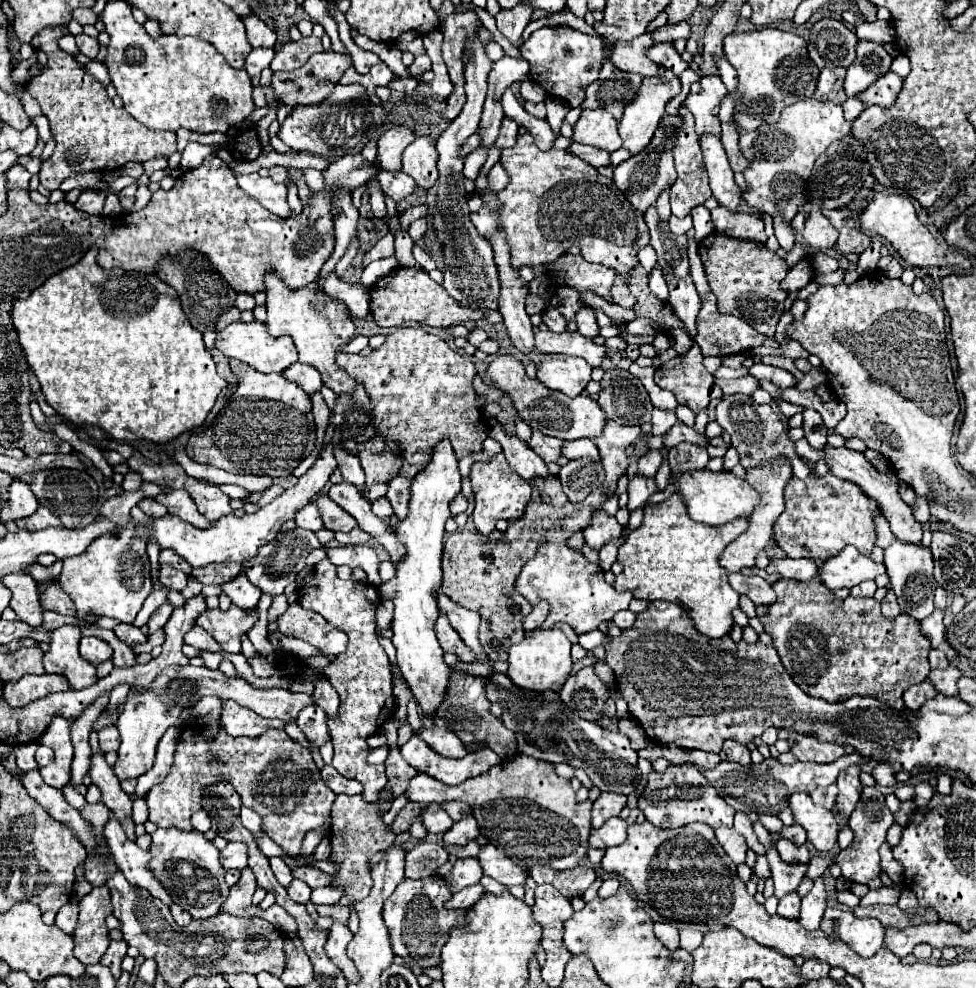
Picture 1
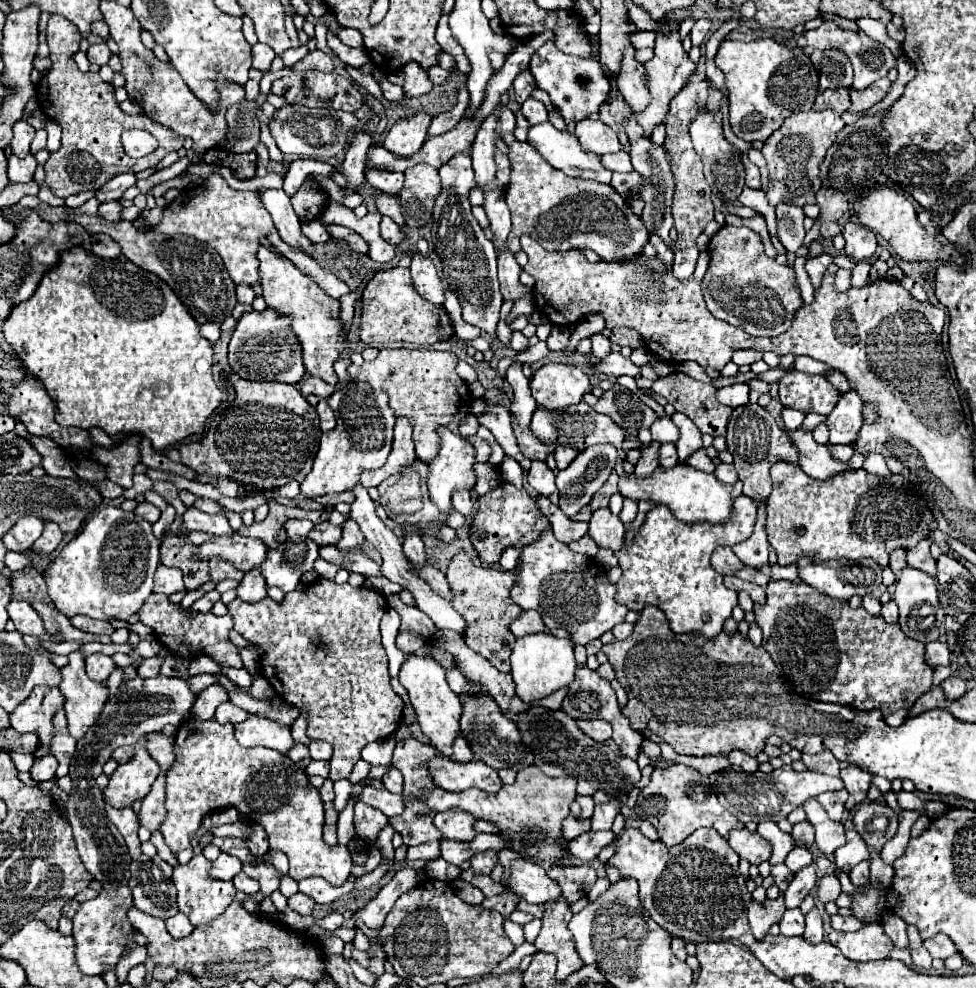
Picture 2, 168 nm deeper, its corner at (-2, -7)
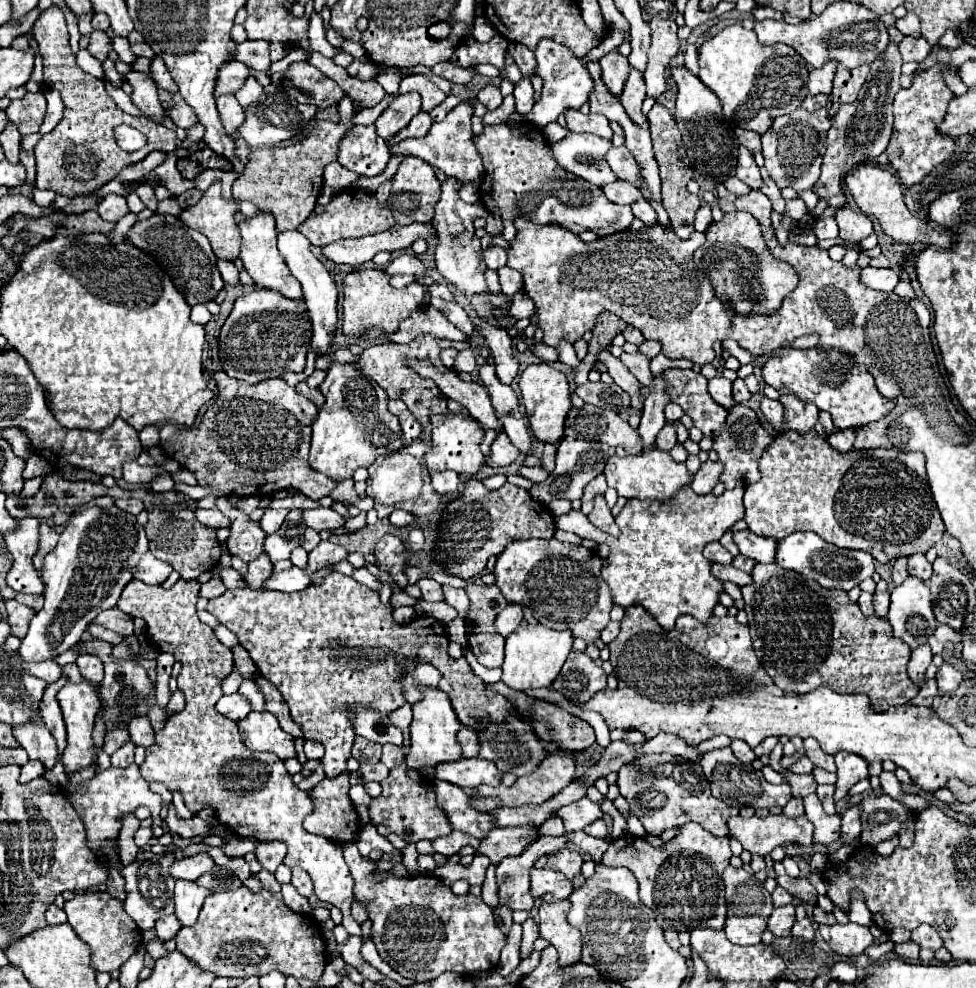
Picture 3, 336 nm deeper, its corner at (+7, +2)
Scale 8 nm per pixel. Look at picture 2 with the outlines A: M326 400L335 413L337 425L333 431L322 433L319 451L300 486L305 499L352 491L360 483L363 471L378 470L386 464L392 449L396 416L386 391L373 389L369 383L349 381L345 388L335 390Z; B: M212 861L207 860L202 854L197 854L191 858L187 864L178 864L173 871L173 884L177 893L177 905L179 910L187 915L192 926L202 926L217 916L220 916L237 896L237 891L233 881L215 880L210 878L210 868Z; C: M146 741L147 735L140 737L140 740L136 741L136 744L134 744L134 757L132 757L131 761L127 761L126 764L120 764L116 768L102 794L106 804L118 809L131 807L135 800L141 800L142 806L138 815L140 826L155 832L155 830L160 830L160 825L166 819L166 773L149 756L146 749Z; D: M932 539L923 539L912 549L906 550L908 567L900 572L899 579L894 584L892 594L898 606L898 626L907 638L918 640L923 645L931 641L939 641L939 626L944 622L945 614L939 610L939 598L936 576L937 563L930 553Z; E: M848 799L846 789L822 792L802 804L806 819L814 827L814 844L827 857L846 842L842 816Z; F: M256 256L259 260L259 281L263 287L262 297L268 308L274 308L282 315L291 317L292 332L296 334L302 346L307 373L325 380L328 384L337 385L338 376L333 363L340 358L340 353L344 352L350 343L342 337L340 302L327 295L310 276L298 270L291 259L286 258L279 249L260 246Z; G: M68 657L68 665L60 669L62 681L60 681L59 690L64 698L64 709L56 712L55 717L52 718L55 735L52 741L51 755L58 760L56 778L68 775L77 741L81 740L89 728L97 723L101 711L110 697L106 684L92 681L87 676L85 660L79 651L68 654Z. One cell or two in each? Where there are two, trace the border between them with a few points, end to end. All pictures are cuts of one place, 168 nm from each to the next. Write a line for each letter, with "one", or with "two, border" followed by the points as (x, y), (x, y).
A: one
B: one
C: two, border (161, 770), (148, 792), (142, 798), (142, 801)
D: two, border (908, 567), (915, 567), (935, 577)
E: two, border (816, 798), (818, 803), (834, 821), (841, 822)
F: one
G: two, border (64, 709), (67, 731), (76, 741)

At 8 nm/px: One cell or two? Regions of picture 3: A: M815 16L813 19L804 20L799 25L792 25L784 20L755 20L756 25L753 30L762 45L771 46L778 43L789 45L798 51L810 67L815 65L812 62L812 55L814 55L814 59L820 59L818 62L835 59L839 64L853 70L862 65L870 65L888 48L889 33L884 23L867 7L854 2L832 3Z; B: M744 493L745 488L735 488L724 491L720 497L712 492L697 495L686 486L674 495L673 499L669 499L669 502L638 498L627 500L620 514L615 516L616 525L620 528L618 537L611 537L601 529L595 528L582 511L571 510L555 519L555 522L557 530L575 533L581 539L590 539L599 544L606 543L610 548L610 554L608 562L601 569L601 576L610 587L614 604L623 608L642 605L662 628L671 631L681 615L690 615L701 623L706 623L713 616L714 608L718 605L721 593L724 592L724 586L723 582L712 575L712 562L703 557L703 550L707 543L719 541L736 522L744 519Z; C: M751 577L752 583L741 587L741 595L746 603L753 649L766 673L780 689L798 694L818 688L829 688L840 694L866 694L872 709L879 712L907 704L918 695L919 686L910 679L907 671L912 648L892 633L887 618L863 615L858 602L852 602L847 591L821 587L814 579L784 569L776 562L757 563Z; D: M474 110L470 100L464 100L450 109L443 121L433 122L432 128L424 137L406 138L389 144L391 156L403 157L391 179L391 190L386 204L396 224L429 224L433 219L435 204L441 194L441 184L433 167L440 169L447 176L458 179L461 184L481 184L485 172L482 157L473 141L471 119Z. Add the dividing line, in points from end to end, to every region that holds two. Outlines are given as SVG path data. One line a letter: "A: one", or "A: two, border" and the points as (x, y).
A: one
B: one
C: one
D: two, border (403, 157), (405, 155), (421, 157), (432, 167)

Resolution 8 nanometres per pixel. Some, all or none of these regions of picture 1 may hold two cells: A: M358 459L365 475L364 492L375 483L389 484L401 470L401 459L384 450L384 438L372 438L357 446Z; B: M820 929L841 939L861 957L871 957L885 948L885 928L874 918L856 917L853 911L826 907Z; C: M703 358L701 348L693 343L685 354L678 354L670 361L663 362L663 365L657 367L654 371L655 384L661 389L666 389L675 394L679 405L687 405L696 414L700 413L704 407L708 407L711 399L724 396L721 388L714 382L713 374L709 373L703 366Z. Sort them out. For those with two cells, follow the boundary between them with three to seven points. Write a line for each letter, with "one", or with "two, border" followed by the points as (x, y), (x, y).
A: one
B: one
C: one

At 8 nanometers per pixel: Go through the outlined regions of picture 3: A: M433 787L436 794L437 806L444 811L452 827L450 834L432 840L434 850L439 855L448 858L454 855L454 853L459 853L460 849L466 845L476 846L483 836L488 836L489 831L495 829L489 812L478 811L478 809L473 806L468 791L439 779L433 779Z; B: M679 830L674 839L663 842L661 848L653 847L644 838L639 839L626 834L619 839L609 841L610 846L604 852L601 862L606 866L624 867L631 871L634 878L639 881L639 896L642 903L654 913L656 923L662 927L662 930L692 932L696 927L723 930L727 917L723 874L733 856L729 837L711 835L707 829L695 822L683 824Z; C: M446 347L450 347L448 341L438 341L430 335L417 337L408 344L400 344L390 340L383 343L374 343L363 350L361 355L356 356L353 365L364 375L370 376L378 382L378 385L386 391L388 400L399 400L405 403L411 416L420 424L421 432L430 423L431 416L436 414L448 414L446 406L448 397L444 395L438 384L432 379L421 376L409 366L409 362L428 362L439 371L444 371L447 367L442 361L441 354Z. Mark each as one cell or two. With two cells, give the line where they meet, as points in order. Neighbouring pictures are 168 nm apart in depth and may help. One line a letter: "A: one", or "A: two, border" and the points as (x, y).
A: two, border (452, 830), (459, 830), (474, 836), (478, 840)
B: one
C: one

